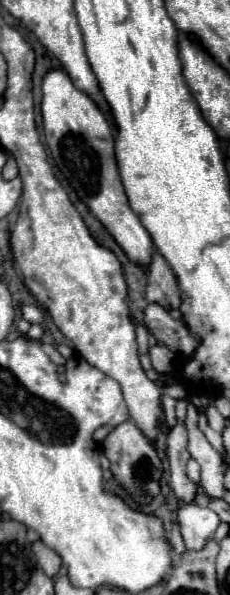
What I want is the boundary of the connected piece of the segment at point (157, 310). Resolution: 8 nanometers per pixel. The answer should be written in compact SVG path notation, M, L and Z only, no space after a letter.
M147 305L145 309L145 327L155 333L171 351L189 357L195 349L195 339L187 333L185 325L175 321L161 305Z

